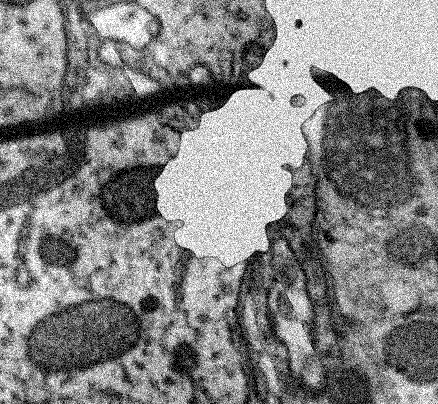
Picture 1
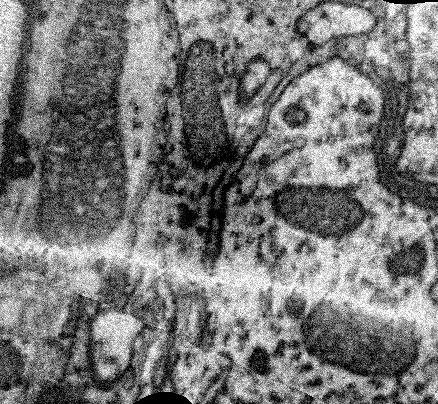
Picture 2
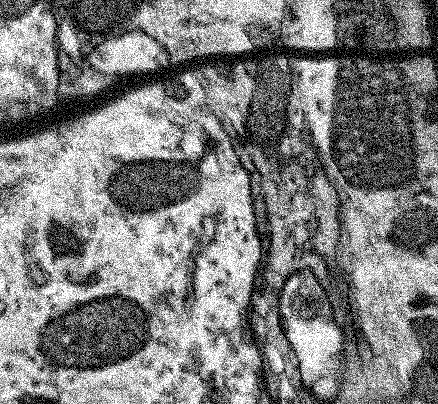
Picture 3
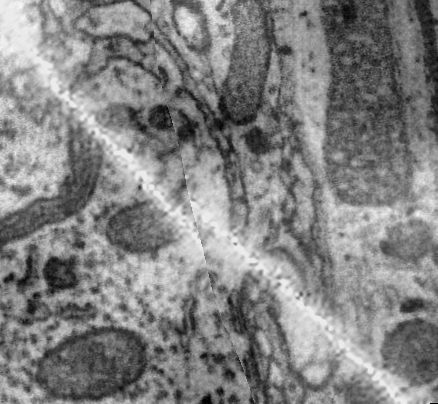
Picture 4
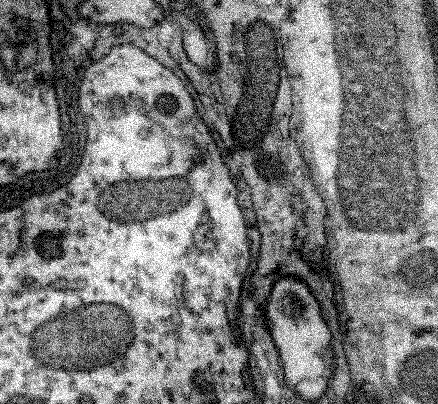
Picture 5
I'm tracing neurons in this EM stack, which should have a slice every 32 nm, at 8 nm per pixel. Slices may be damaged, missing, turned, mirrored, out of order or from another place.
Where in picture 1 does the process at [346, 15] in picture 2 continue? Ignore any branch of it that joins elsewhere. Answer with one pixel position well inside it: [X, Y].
[128, 23]

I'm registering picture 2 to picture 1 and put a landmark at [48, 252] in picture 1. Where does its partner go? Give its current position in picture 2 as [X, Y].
[415, 264]

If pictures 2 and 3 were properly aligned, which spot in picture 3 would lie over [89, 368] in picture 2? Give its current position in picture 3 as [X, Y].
[341, 382]

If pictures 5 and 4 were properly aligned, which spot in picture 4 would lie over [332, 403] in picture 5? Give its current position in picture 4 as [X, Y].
[337, 390]

